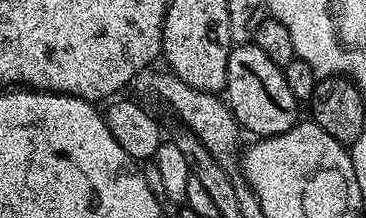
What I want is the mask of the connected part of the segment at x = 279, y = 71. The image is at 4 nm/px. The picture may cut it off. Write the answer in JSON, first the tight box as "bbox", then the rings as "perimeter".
{"bbox":[223,44,298,139],"perimeter":[[[254,44],[233,45],[228,57],[223,93],[236,123],[247,133],[249,130],[256,134],[252,136],[257,139],[278,136],[292,129],[298,121],[298,103],[294,92],[290,92],[290,84],[286,84],[282,67],[274,64],[274,60],[270,60],[270,56],[266,56],[266,52]]]}

